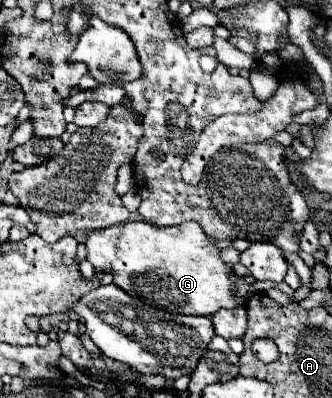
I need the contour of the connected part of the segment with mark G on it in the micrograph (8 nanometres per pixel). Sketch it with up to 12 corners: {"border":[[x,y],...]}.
{"border":[[196,222],[88,232],[98,272],[174,314],[254,294]]}

